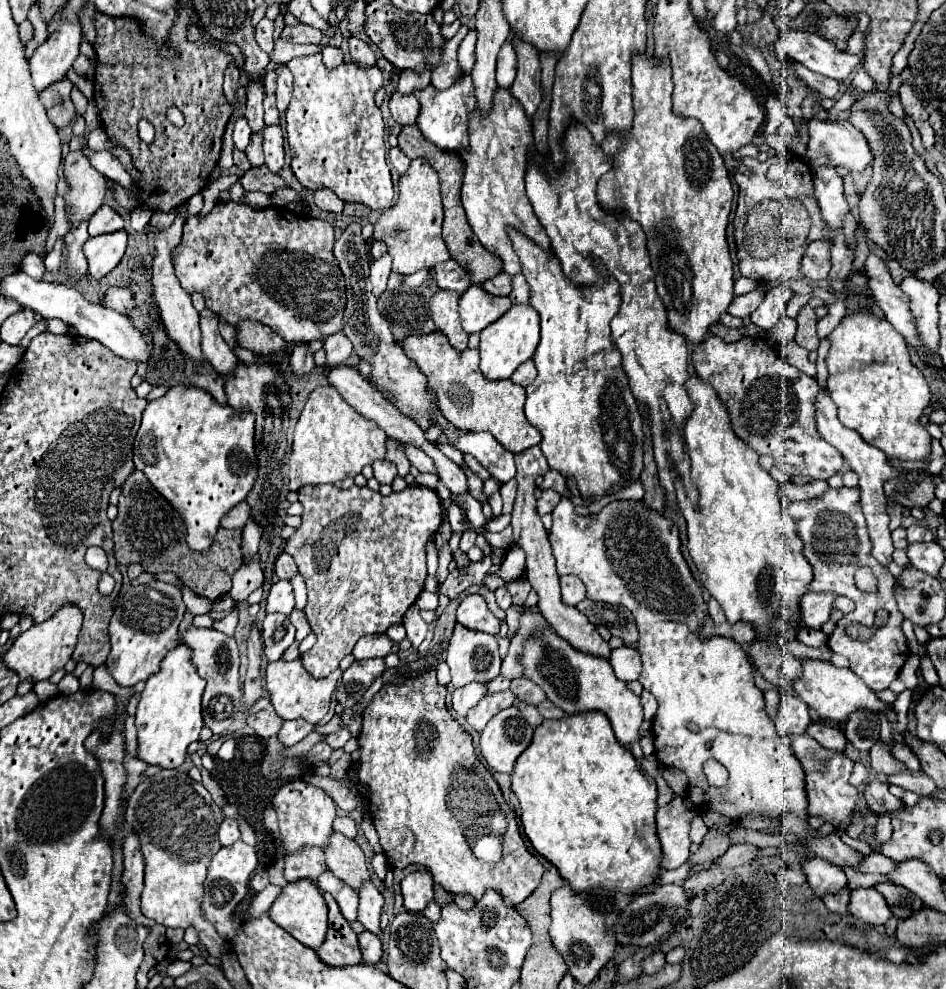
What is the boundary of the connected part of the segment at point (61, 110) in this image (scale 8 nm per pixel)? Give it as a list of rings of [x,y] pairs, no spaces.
[[[64,78],[40,92],[40,100],[48,110],[48,118],[58,128],[68,126],[70,122],[76,120],[76,108],[70,100],[70,90],[72,90],[72,82]]]

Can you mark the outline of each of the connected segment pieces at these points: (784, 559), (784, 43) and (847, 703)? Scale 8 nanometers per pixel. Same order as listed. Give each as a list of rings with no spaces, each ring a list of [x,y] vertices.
[[[692,374],[686,380],[686,390],[692,398],[692,414],[684,426],[684,446],[692,462],[692,478],[698,488],[698,504],[694,506],[684,486],[676,486],[676,500],[680,506],[682,516],[688,522],[688,550],[694,564],[700,570],[700,580],[708,588],[708,592],[720,602],[726,612],[728,622],[746,620],[756,626],[758,632],[764,632],[770,624],[772,616],[778,614],[780,632],[774,636],[762,636],[762,640],[776,640],[776,636],[796,638],[798,630],[804,626],[800,624],[800,610],[798,600],[800,594],[808,590],[808,582],[812,580],[812,570],[808,560],[802,554],[802,542],[796,534],[796,524],[790,520],[784,504],[780,502],[778,482],[758,464],[758,454],[746,442],[742,442],[730,426],[728,408],[722,404],[718,394],[712,390],[708,382],[700,376]]]
[[[786,28],[778,36],[778,40],[774,43],[774,50],[781,61],[790,58],[792,62],[804,64],[812,72],[836,80],[846,80],[860,62],[860,56],[836,50],[830,42],[816,36],[814,32],[794,30],[794,28]]]
[[[802,658],[800,662],[802,662],[802,674],[796,680],[792,680],[794,694],[800,696],[812,710],[816,710],[822,720],[840,722],[846,720],[848,714],[856,710],[882,712],[890,708],[880,698],[876,698],[876,694],[850,668],[836,668],[830,662],[816,658]]]

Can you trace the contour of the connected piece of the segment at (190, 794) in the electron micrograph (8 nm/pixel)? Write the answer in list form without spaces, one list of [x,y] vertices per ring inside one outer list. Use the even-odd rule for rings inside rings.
[[[160,770],[138,784],[128,798],[126,822],[140,838],[144,856],[144,890],[140,910],[166,928],[194,928],[210,956],[220,956],[224,940],[204,918],[204,880],[212,856],[220,850],[218,826],[222,812],[208,790],[182,770]]]

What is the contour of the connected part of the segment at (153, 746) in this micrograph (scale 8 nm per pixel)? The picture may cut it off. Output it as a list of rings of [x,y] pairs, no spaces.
[[[178,644],[162,662],[162,670],[146,680],[138,710],[138,758],[146,764],[160,768],[180,768],[186,760],[186,748],[198,740],[202,730],[200,698],[204,692],[204,678],[196,674],[190,664],[190,652],[184,644]]]

